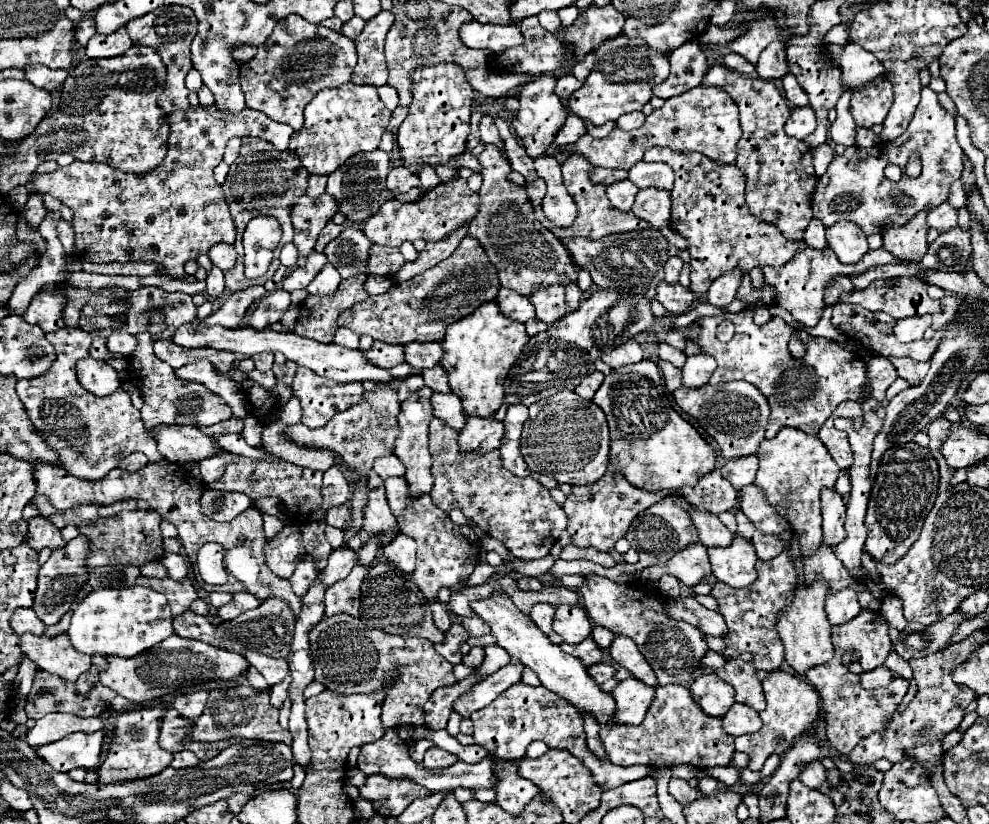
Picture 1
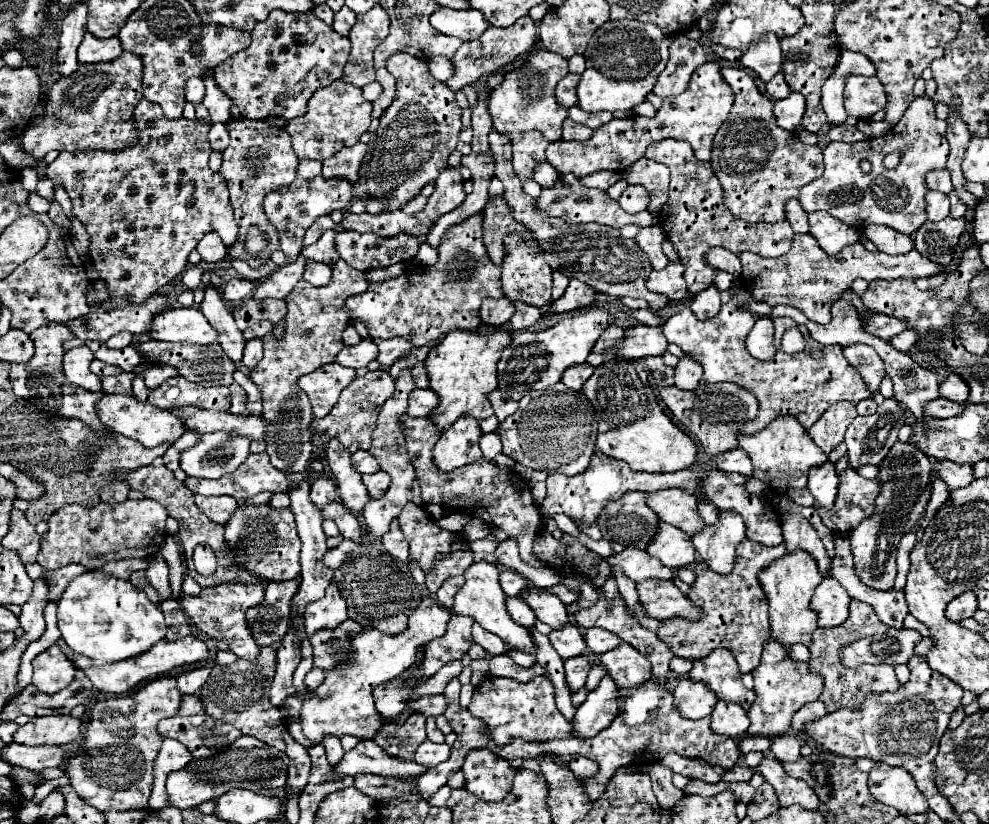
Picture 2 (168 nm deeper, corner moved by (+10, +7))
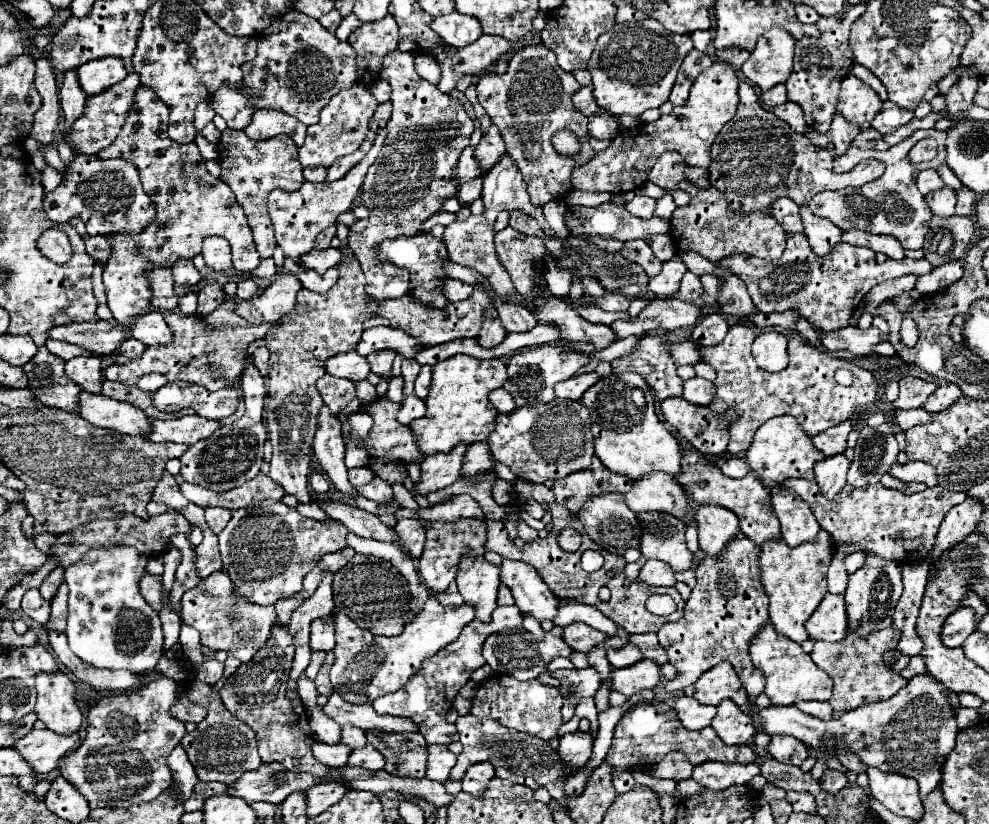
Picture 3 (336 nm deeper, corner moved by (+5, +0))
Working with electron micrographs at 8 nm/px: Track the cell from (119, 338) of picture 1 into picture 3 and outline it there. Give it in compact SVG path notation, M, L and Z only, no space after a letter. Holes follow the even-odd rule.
M125 339L125 343L121 343L121 355L129 357L129 359L141 357L145 349L147 349L147 347L145 347L143 343L139 343L137 339Z

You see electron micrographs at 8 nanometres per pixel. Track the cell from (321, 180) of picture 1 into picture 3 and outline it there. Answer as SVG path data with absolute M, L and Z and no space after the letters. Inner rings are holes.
M305 167L303 169L303 175L305 175L307 181L323 183L325 181L325 175L327 175L327 169L325 167Z

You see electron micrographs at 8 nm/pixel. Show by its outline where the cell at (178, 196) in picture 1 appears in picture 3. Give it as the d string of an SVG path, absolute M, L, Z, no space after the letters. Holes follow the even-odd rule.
M139 85L133 107L129 109L117 139L99 153L101 159L121 157L133 161L139 169L145 193L157 207L155 221L143 233L107 235L113 243L113 255L103 271L103 285L107 305L115 321L121 325L131 325L139 315L151 311L151 287L143 269L151 263L173 265L179 259L193 259L201 253L205 237L225 237L233 251L233 267L243 273L251 273L261 261L243 209L231 195L231 189L225 187L221 179L207 173L205 161L195 143L181 145L169 139L167 119L169 107L157 99L149 87Z

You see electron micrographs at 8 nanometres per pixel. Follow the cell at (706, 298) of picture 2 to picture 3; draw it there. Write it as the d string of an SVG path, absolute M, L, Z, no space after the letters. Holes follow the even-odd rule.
M709 313L705 315L695 327L693 327L693 343L697 343L699 347L709 347L709 345L717 345L725 339L729 331L729 325L725 321L725 317L721 313Z

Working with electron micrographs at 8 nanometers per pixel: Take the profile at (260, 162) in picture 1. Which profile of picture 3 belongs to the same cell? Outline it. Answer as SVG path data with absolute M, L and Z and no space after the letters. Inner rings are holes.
M225 129L219 141L219 163L221 163L221 181L227 183L237 199L237 203L243 207L247 225L253 231L253 239L257 245L257 253L261 259L271 257L275 249L275 237L273 237L273 225L267 215L267 197L273 189L283 191L297 191L303 185L303 167L299 163L297 145L287 135L271 137L267 141L253 141L243 131Z

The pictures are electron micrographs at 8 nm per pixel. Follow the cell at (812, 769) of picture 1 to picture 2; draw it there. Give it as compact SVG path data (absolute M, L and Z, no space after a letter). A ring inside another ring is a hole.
M790 734L778 736L772 740L772 752L780 762L792 764L800 758L800 742L796 736L790 736Z

